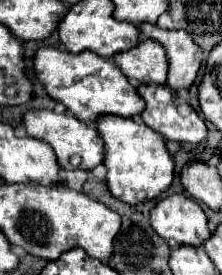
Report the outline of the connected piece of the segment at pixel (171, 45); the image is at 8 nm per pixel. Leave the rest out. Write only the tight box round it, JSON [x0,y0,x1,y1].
[140,24,204,90]

